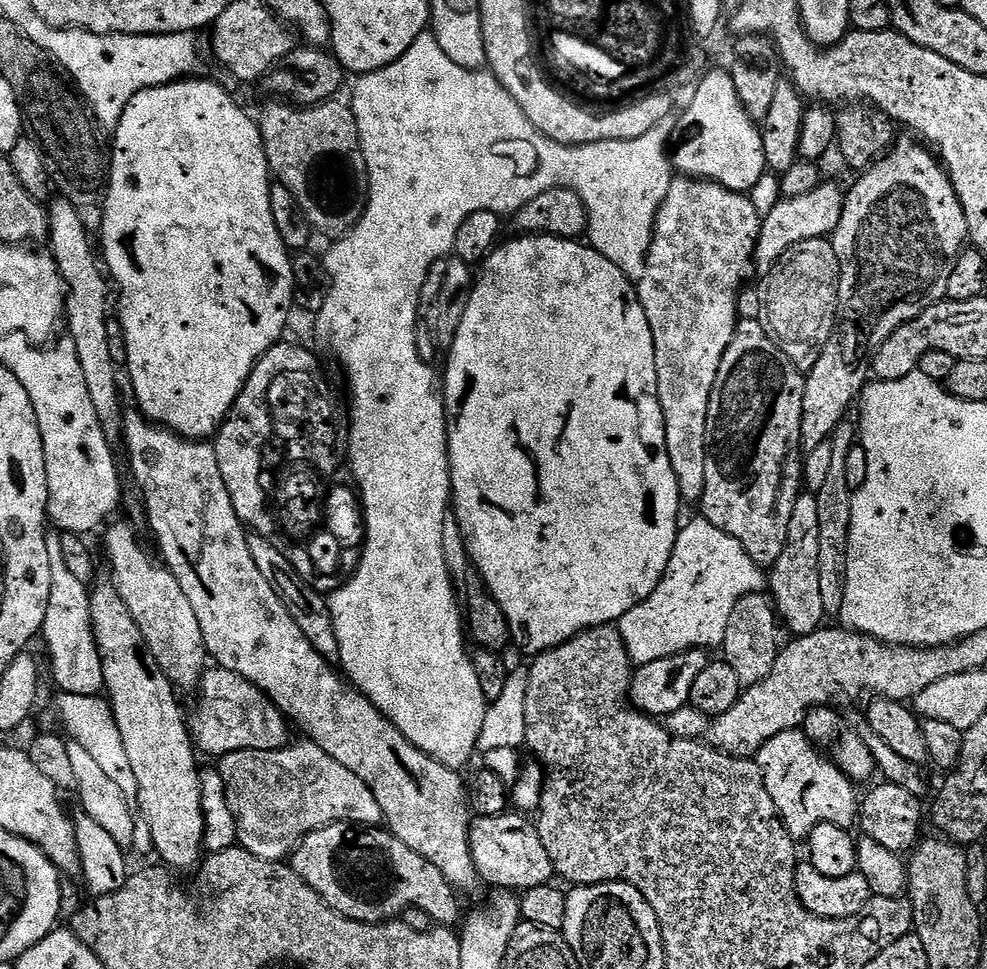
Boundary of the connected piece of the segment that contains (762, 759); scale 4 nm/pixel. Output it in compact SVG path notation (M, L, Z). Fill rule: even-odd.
M800 730L783 732L766 742L754 757L760 765L760 772L764 775L764 785L774 802L774 806L780 815L780 821L786 826L786 830L792 835L793 841L807 841L808 835L819 824L833 824L839 828L845 827L849 822L855 821L858 816L858 795L856 796L854 784L835 766L832 760L825 758L818 748L804 736Z

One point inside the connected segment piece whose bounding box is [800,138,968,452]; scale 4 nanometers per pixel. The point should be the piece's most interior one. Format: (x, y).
(902, 228)

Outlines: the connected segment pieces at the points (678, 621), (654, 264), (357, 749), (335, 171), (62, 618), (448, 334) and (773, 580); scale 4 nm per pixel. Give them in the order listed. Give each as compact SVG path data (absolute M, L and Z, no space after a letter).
M695 519L677 531L670 562L654 594L618 622L620 637L633 665L654 662L692 648L721 647L732 609L748 588L745 571L753 563L742 544L709 520Z
M683 174L673 179L672 185L666 190L664 201L660 203L660 209L654 222L652 231L652 245L646 258L644 273L638 277L636 293L642 302L642 310L646 310L646 322L650 322L650 334L654 334L654 362L658 370L658 398L662 406L662 414L666 422L666 450L670 454L670 466L674 466L674 478L678 478L678 490L685 501L699 501L706 480L706 418L708 417L708 403L714 382L718 378L718 366L722 366L722 358L726 346L730 344L730 338L734 334L738 323L736 316L736 291L740 288L740 279L744 271L750 268L755 254L755 244L758 242L761 216L754 208L751 198L743 192L735 192L724 188L721 184L714 184L710 180L698 180Z
M125 411L122 416L122 445L124 444L125 450L128 451L128 468L132 471L133 482L140 487L140 496L144 499L145 510L148 511L148 524L152 527L152 532L156 535L157 542L160 543L161 554L164 555L165 561L163 560L163 563L168 571L174 574L174 578L178 578L178 586L182 586L182 594L186 594L186 599L189 600L190 607L193 608L194 614L198 618L198 626L202 626L205 653L211 659L213 656L216 659L213 661L219 667L246 678L246 682L250 682L259 692L264 693L275 704L277 710L291 721L295 727L297 724L304 731L301 733L307 739L313 740L326 754L330 754L330 758L334 758L334 762L339 762L341 766L346 766L346 770L350 770L350 774L356 774L366 784L370 794L374 794L374 798L378 800L378 806L384 815L383 823L386 825L387 831L398 837L402 842L406 842L406 846L410 846L410 850L422 854L422 858L434 862L434 866L438 866L438 870L442 870L442 874L450 881L453 888L463 890L463 888L474 887L475 884L478 884L478 877L474 866L474 858L470 854L470 846L468 845L470 809L466 803L465 777L463 775L460 777L456 773L459 771L455 767L442 764L433 759L432 756L428 756L418 750L386 717L381 715L378 709L357 688L353 688L351 683L329 661L325 660L310 646L310 642L302 634L302 630L298 630L298 626L290 618L286 606L282 606L278 594L274 594L274 590L270 590L270 582L266 582L266 578L262 578L258 566L254 566L254 558L250 558L249 533L234 510L234 502L230 502L230 490L226 490L226 482L222 482L222 470L218 470L218 454L215 447L208 442L186 440L184 437L171 432L168 428L161 428L159 424L154 424L151 420L147 420L139 411L131 411Z
M333 98L307 106L276 102L280 104L266 105L258 115L271 175L294 194L313 229L331 238L351 232L364 217L369 190L357 119L347 103L338 101Z
M59 535L48 536L48 553L50 554L50 598L46 606L42 641L44 640L45 646L48 647L48 660L52 663L52 676L56 679L61 693L100 696L104 692L104 679L102 678L100 656L96 650L96 639L92 634L89 585L78 582L78 578L74 578L74 574L70 574L70 570L66 570L66 562L62 559Z
M455 258L436 260L434 266L428 268L428 282L420 292L416 311L416 345L421 357L432 358L435 352L447 354L452 349L464 307L468 305L468 294L472 291L472 272L469 264Z
M815 495L797 496L794 514L790 514L790 527L786 529L786 546L782 546L782 558L778 558L778 562L771 565L770 572L770 600L783 627L785 624L792 631L793 637L805 636L819 630L825 623L826 613L818 583L818 502Z

